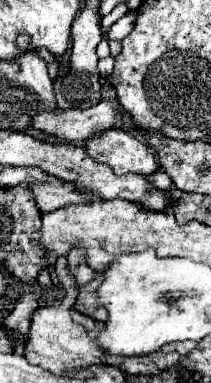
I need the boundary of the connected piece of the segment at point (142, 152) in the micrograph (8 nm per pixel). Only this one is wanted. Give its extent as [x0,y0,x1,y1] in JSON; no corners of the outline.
[86,128,158,176]

